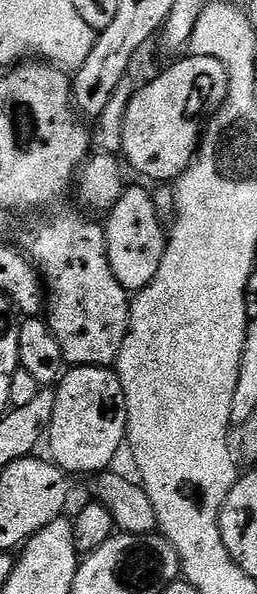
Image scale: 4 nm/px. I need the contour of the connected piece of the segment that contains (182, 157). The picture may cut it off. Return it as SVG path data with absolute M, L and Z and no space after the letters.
M187 54L179 59L183 58L144 88L136 87L125 110L122 159L151 180L174 182L190 168L199 150L205 117L223 105L229 90L229 74L217 58Z

